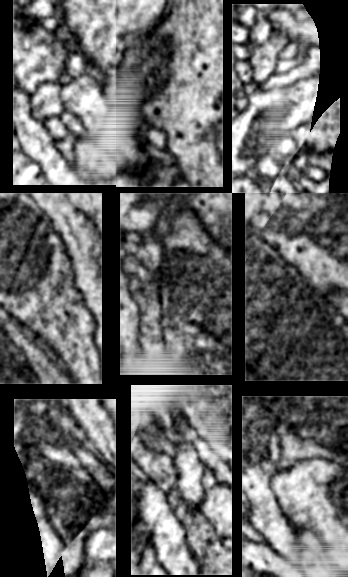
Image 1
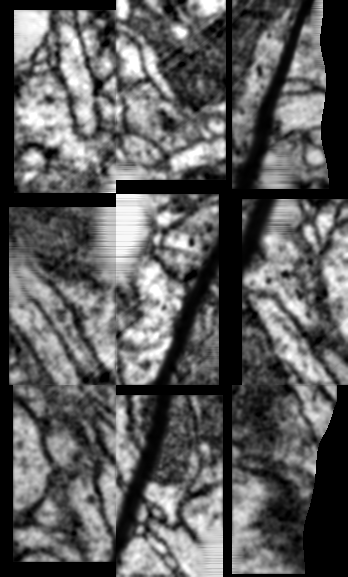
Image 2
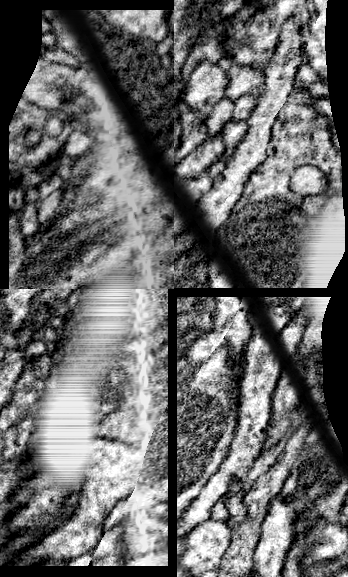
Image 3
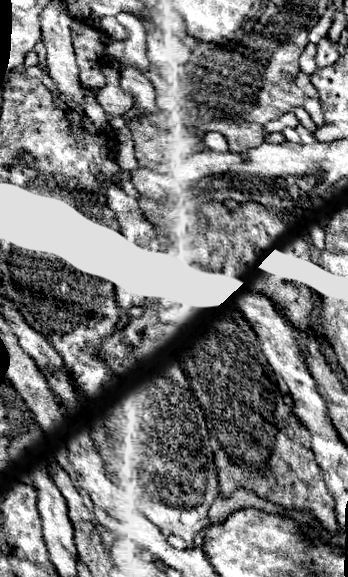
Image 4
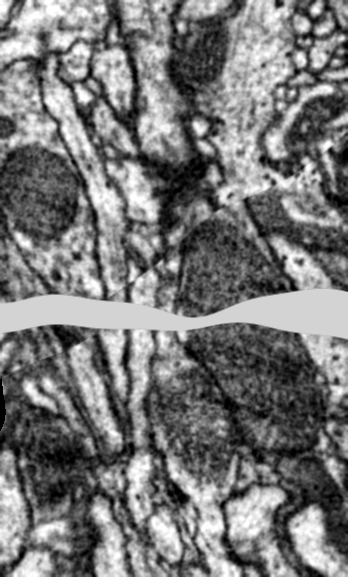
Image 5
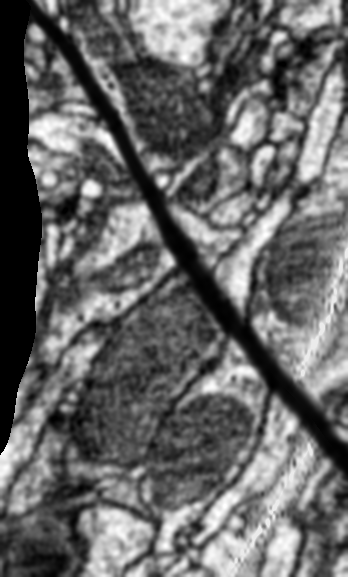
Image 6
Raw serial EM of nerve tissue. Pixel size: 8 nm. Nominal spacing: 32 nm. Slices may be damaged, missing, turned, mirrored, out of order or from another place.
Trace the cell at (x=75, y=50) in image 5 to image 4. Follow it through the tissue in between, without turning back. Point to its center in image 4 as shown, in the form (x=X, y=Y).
(x=117, y=103)

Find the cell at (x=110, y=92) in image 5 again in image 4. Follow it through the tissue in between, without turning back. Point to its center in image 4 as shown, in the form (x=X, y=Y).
(x=132, y=81)

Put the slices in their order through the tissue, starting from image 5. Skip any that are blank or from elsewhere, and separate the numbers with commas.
5, 1, 3, 6, 2, 4

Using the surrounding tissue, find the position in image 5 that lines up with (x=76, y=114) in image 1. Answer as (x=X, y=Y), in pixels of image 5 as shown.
(x=103, y=81)

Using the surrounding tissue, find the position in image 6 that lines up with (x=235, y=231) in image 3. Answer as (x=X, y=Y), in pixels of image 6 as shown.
(x=283, y=249)

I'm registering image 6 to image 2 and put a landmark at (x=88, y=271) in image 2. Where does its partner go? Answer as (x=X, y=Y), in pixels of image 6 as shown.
(x=288, y=314)

